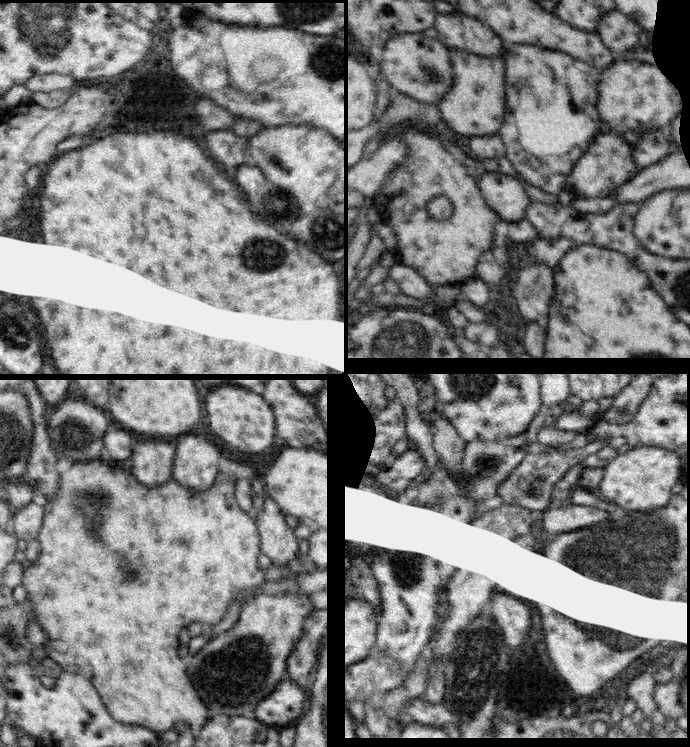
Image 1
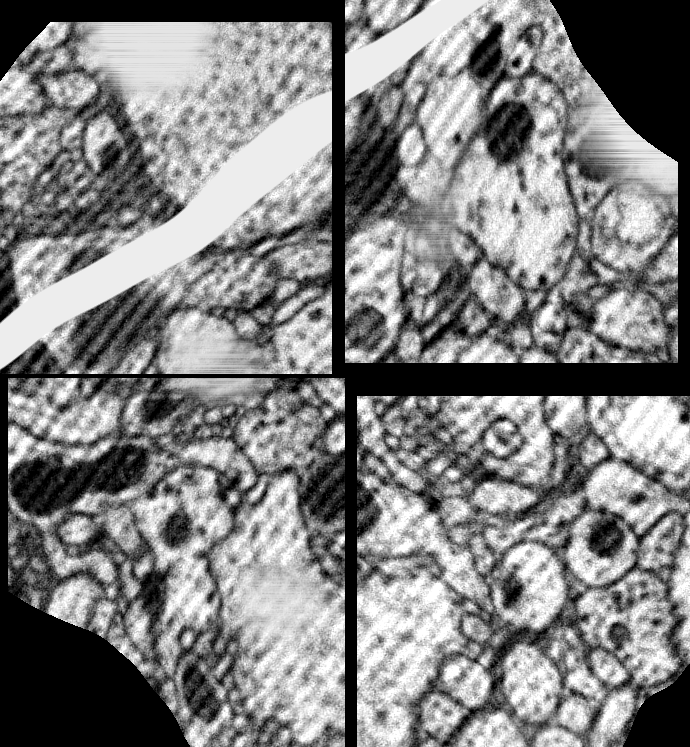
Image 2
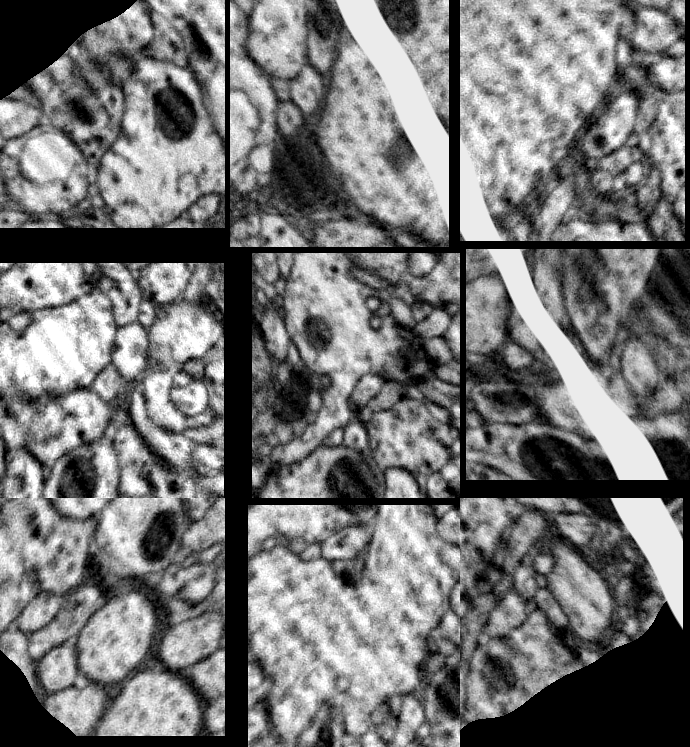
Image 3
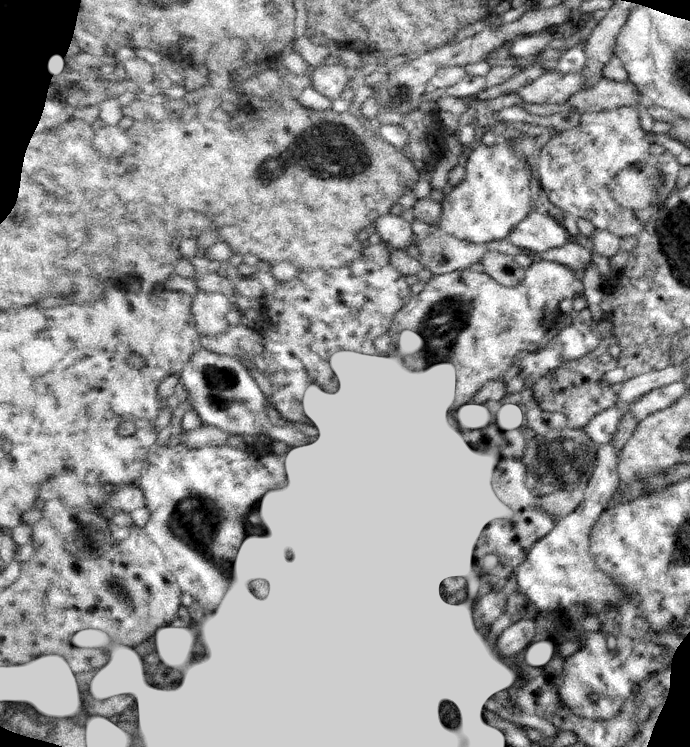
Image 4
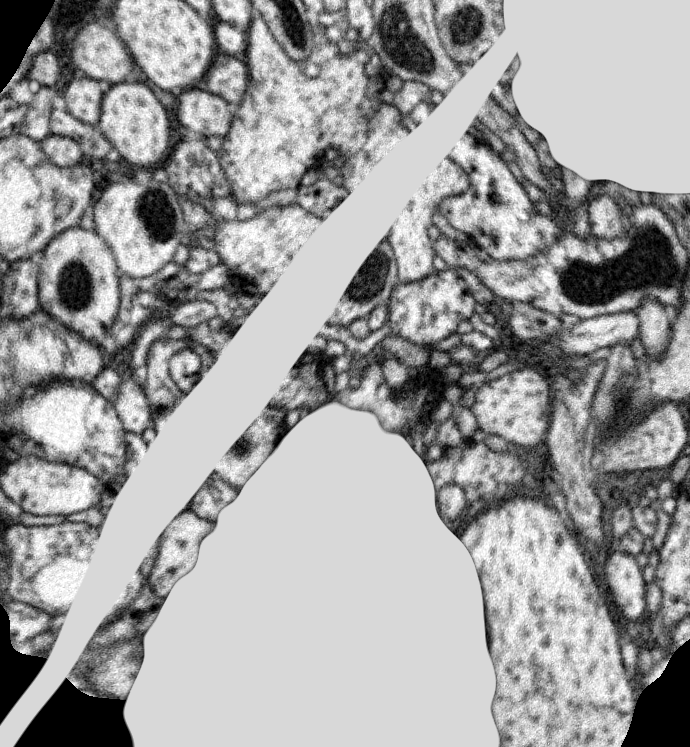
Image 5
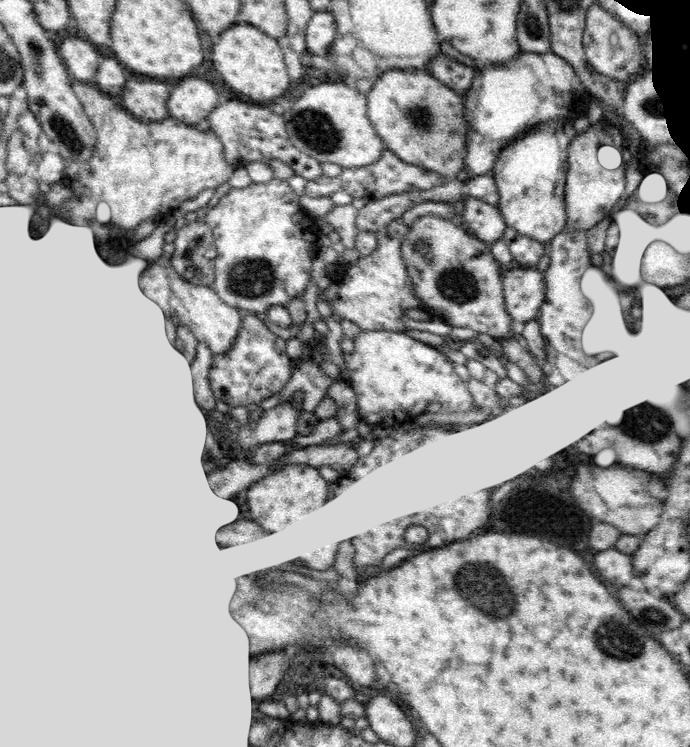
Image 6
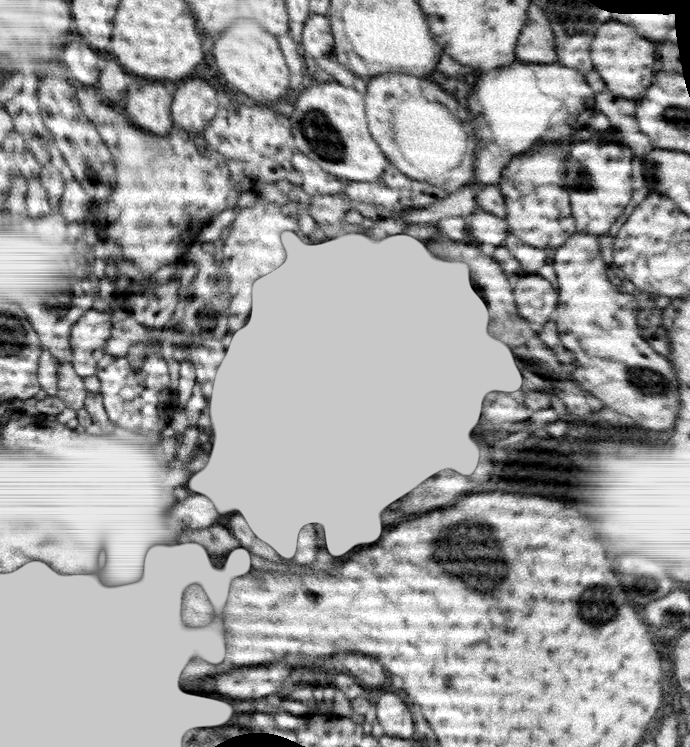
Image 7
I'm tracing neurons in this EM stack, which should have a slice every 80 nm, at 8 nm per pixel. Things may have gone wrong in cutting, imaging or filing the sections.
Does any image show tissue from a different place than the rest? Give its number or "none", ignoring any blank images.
4

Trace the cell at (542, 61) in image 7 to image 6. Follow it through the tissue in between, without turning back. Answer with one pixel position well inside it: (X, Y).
(533, 30)

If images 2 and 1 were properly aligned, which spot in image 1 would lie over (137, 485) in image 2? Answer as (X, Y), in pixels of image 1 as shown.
(481, 442)

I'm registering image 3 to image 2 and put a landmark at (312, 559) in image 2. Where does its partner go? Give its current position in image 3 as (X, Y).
(367, 557)

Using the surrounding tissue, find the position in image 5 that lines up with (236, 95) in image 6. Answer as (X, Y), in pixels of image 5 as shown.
(173, 138)

